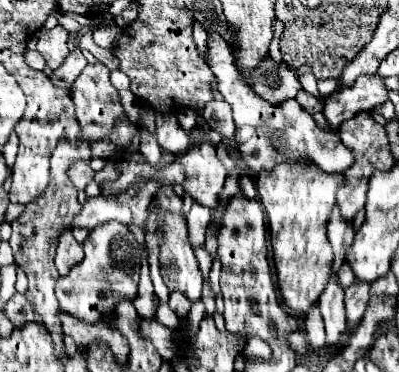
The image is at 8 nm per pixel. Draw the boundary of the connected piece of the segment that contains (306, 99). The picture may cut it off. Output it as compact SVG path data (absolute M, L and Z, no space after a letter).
M299 91L299 95L295 97L299 101L299 105L303 105L303 109L307 109L307 113L319 113L323 109L323 101L319 97L313 97L307 91Z

